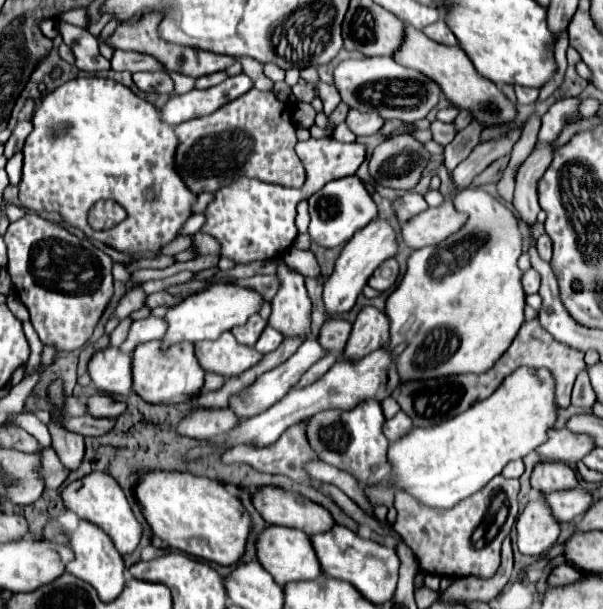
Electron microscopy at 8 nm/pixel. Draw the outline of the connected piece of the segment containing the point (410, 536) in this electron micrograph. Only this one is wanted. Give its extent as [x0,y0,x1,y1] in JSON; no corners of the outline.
[392,476,518,578]

